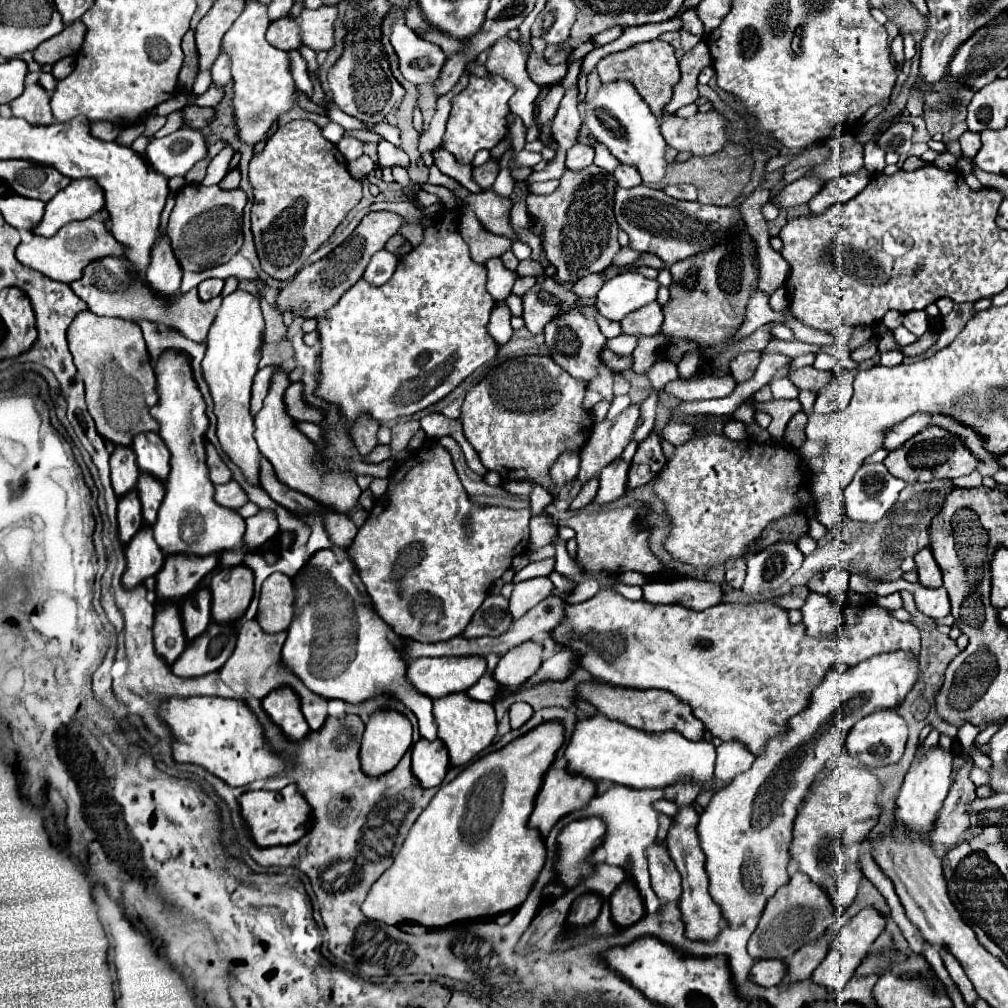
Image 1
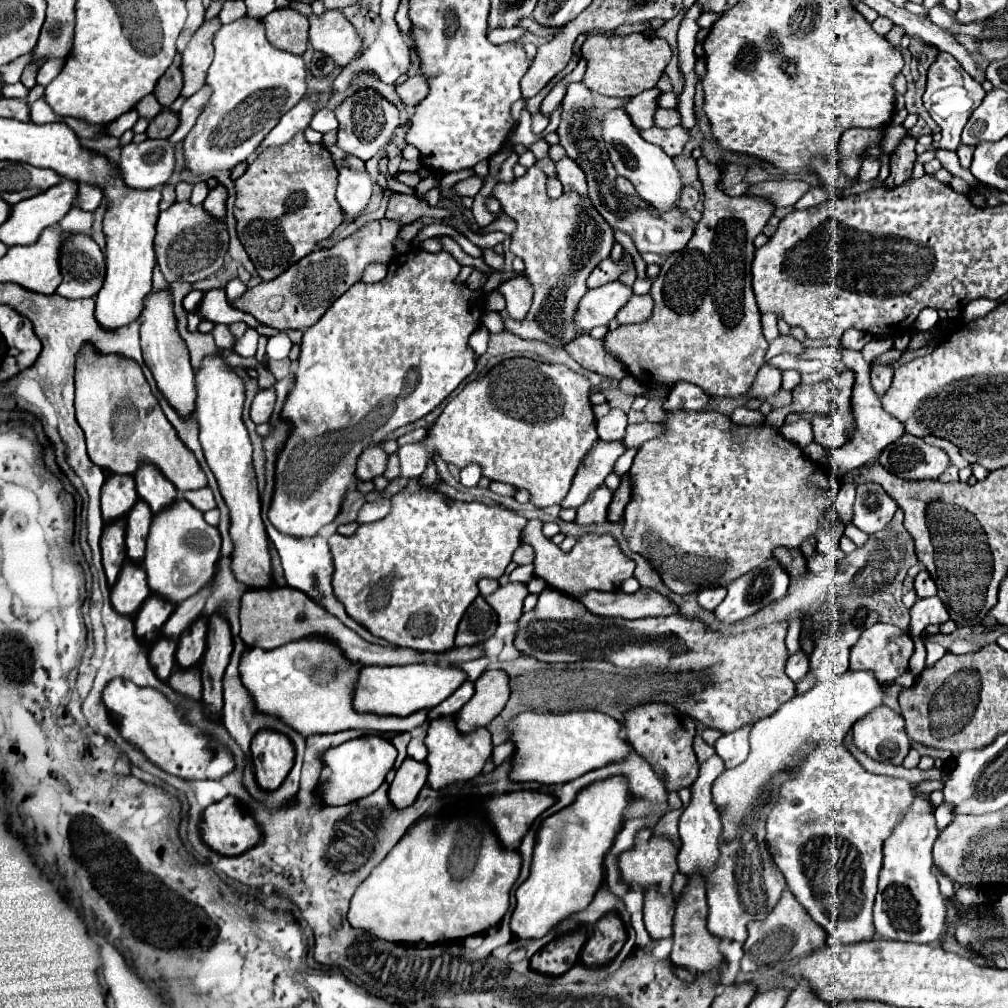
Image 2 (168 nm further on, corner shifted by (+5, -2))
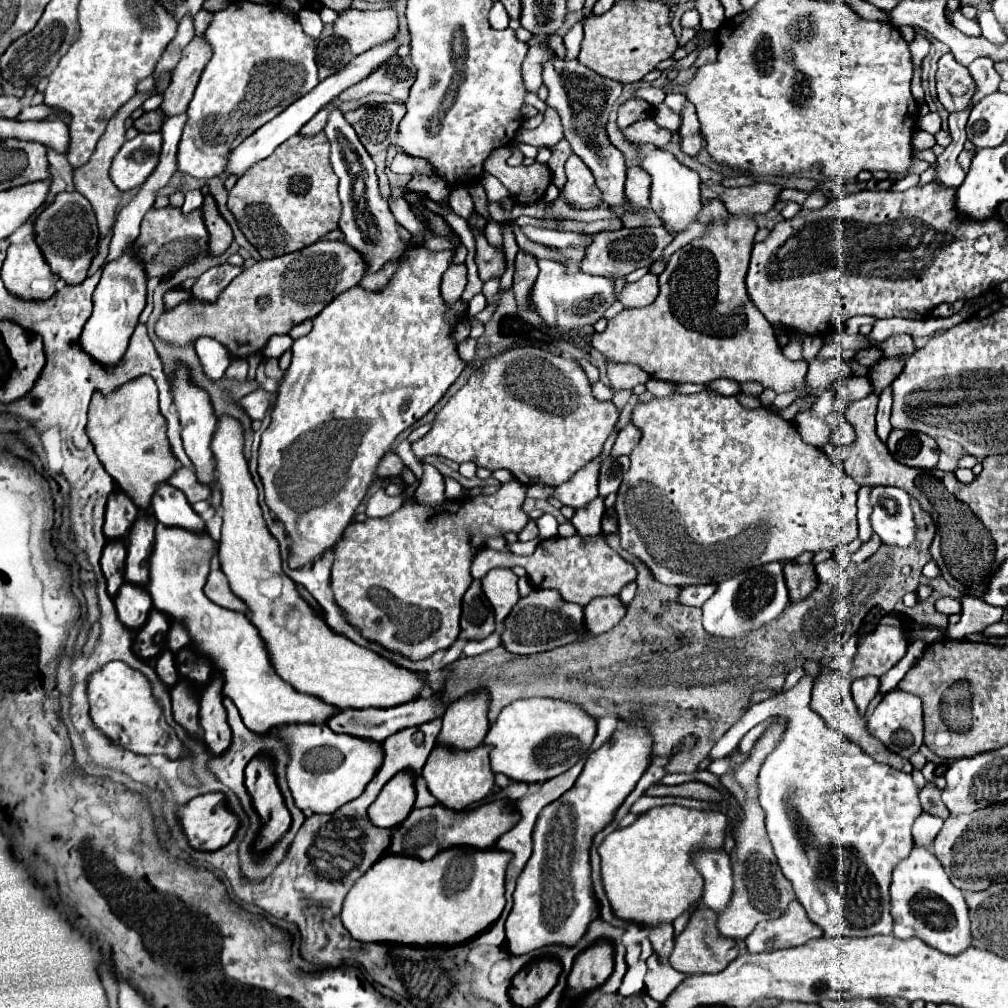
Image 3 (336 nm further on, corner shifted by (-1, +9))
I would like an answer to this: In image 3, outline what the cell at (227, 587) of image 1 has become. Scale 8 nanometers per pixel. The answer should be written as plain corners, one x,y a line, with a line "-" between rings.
213,675
207,689
201,691
199,697
199,725
203,727
203,743
215,757
225,753
225,749
231,745
231,729
227,725
227,713
221,701
221,677

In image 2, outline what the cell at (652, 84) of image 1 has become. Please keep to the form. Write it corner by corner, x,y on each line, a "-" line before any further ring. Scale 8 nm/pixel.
593,34
581,48
587,58
587,74
583,84
599,94
633,98
643,90
657,86
671,60
671,48
665,40
649,34
627,34
627,36
599,36

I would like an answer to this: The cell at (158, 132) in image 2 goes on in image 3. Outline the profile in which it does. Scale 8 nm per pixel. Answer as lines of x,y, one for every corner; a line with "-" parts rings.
161,111
143,113
139,119
133,121
133,127
135,127
139,133
159,132
161,125
163,125
163,113
161,113

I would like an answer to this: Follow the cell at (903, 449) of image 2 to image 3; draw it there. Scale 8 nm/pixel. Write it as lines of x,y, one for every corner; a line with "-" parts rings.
893,429
887,439
887,449
895,457
895,461
907,467
931,469
937,465
939,459
937,443
929,435
913,431

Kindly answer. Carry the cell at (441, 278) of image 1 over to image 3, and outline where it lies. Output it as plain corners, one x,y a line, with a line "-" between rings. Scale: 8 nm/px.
409,247
403,257
399,259
399,269
397,273
391,277
389,285
381,291
381,293
369,293
363,291
361,287
353,287
347,293
341,293
339,297
335,297
321,313
319,317
313,319
313,329
309,335
299,337
291,351
293,351
293,359
289,369
285,371
285,377
279,385
277,391
277,401
273,405
271,411
271,423
269,427
263,431
261,435
261,445
259,445
259,459
257,459
257,473
263,481
263,489
265,489
265,503
267,507
275,513
275,517
279,517
279,521
283,521
285,531
291,539
291,547
289,547
289,567
291,569
301,569
311,565
315,559
319,559
323,553
327,553
329,549
335,549
335,545
341,541
345,527
353,521
355,517
355,509
357,505
363,501
363,497
367,495
373,479
375,479
375,471
379,461
383,459
383,455
391,449
393,441
397,439
397,435
405,429
409,429
415,421
419,421
443,395
445,391
453,385
453,381
459,377
459,373
465,369
465,363
459,359
457,355
457,347
451,339
453,327
457,323
457,315
465,311
465,303
459,301
453,307
447,307
445,301
441,299
439,293
439,285
441,285
441,275
445,273
445,269
451,265
451,257
453,251
441,251
441,253
431,253
425,247

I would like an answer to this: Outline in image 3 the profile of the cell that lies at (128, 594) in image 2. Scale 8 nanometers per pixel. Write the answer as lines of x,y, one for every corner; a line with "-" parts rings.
125,583
119,593
113,599
115,609
117,609
117,617
121,621
123,627
127,627
129,631
137,631
149,617
151,611
151,597
149,593
137,585

